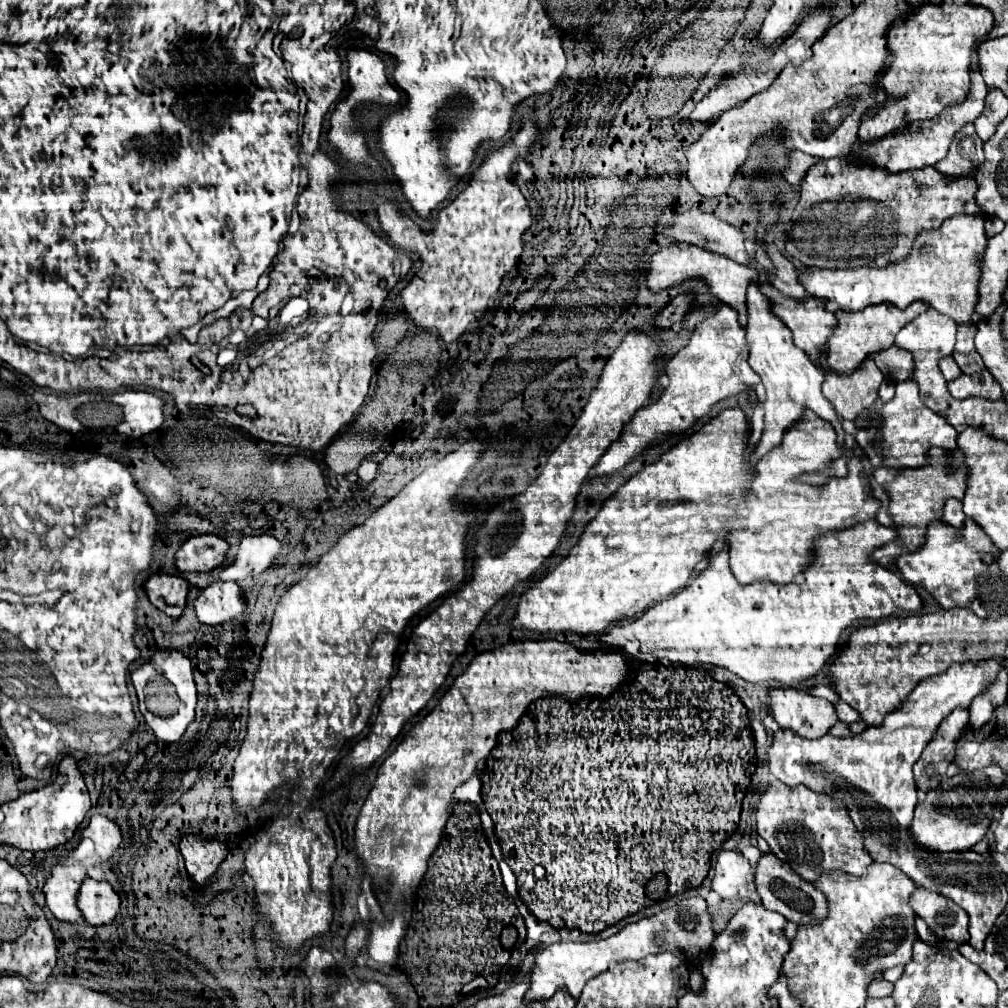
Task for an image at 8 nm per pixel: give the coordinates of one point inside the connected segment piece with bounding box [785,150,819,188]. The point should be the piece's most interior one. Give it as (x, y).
(798, 162)

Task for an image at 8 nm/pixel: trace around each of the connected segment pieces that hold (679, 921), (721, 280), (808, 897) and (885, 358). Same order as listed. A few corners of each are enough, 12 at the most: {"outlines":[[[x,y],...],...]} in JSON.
{"outlines":[[[699,896],[605,940],[557,942],[533,966],[525,1000],[577,998],[609,960],[673,952],[701,958],[715,940]],[[697,248],[653,254],[653,292],[703,276],[719,302],[741,314],[745,290],[759,278],[751,266]],[[773,854],[755,866],[763,906],[821,924],[825,894]],[[891,346],[869,356],[893,384],[913,374],[913,356]]]}

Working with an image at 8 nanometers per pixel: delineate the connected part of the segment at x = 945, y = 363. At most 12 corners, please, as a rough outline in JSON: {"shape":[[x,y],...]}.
{"shape":[[951,356],[941,358],[939,368],[947,382],[961,374]]}

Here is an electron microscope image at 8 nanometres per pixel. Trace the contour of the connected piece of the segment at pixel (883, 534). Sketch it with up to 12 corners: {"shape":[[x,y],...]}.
{"shape":[[877,520],[815,540],[787,586],[723,552],[603,636],[803,688],[841,632],[923,598]]}

